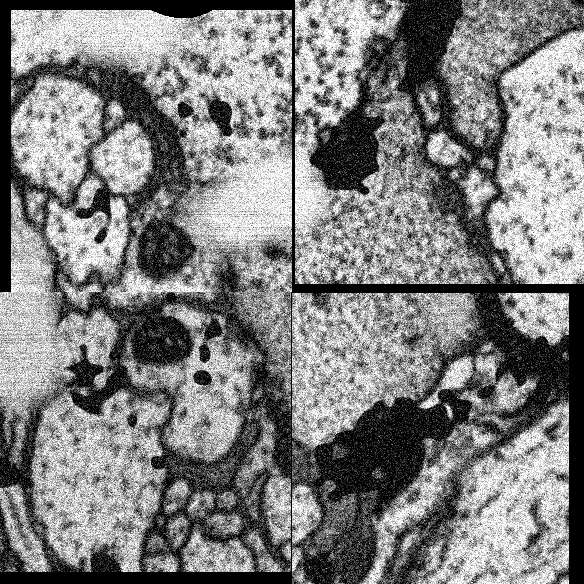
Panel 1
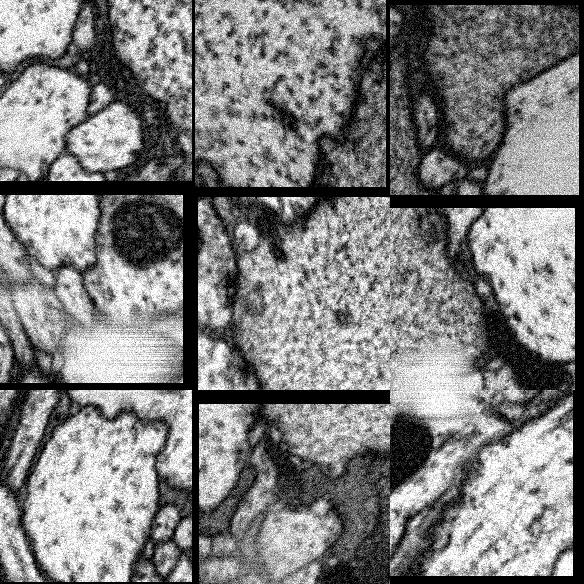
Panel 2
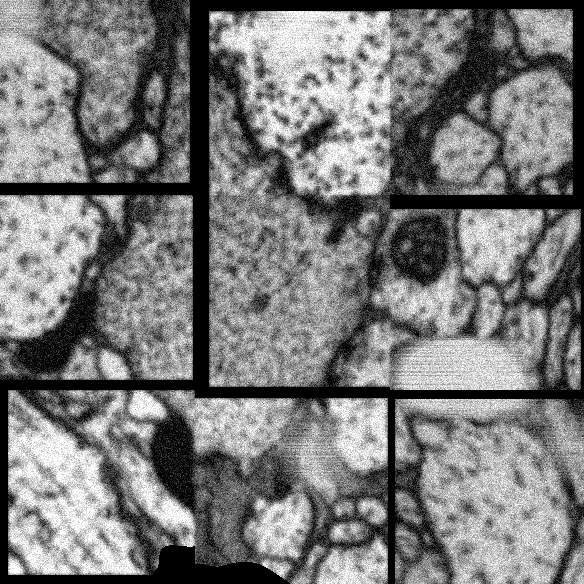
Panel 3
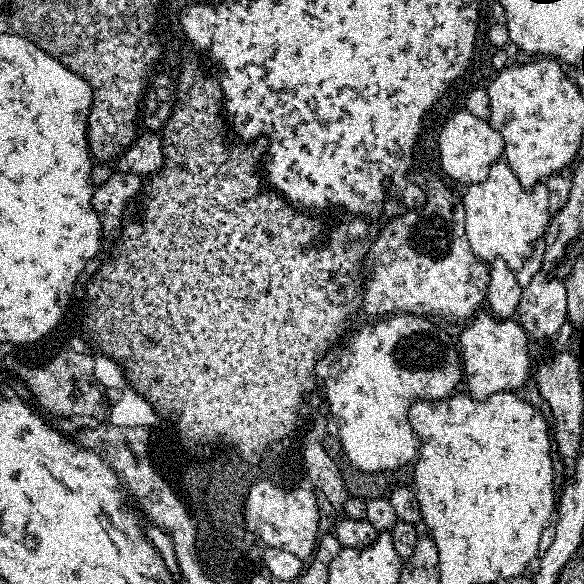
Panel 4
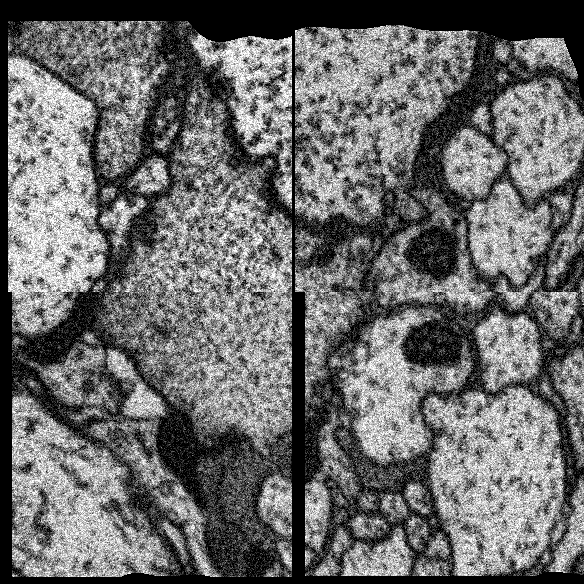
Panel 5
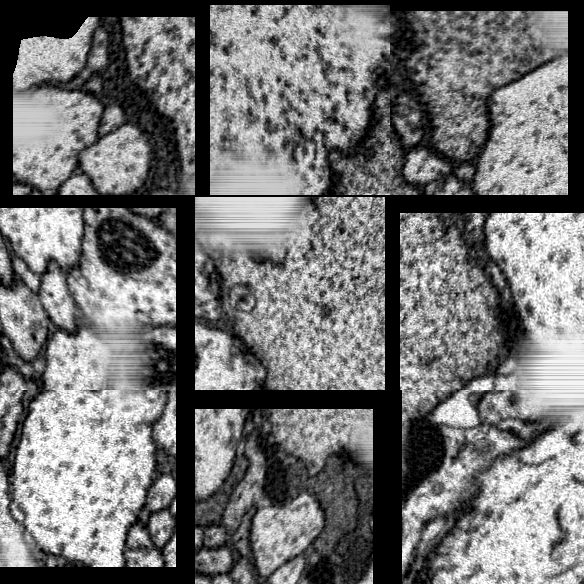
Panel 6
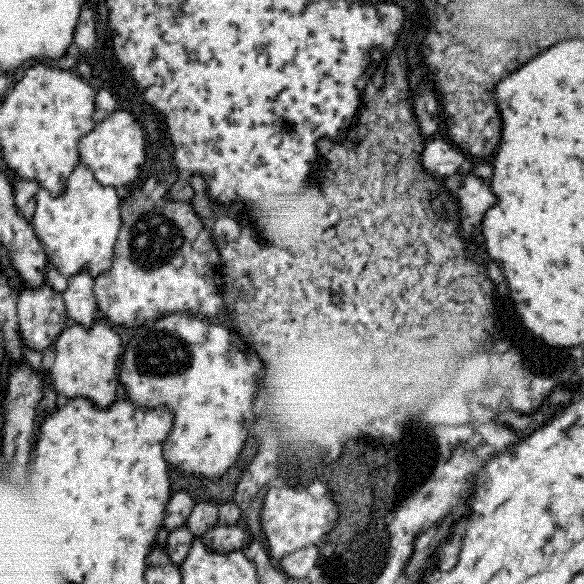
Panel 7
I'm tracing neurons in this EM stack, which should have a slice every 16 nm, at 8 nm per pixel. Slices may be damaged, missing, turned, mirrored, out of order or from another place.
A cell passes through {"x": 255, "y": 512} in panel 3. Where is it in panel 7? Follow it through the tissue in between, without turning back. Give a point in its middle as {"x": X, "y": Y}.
{"x": 295, "y": 518}

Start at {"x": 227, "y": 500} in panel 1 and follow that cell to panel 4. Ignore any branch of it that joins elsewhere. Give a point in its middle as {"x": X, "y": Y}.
{"x": 356, "y": 508}

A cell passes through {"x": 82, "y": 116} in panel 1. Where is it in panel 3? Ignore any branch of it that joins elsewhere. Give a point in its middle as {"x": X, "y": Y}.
{"x": 545, "y": 125}

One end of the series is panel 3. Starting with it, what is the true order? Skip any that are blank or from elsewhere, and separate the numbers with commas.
3, 2, 7, 1, 6, 5, 4

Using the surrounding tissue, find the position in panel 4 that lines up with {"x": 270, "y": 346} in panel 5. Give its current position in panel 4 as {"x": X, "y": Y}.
{"x": 259, "y": 354}

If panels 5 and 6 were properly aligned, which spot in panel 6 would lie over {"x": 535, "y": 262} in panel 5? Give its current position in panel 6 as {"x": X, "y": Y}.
{"x": 15, "y": 244}

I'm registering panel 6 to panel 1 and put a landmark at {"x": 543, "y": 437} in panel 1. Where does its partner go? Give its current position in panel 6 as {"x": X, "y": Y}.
{"x": 566, "y": 443}

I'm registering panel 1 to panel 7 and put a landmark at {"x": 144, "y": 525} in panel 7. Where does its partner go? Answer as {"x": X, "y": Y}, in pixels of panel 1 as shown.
{"x": 142, "y": 512}

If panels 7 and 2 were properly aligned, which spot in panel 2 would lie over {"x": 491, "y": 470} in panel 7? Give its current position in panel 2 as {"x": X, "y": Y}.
{"x": 482, "y": 457}

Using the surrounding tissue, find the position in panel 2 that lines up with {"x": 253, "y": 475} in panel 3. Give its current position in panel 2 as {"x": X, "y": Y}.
{"x": 328, "y": 478}

